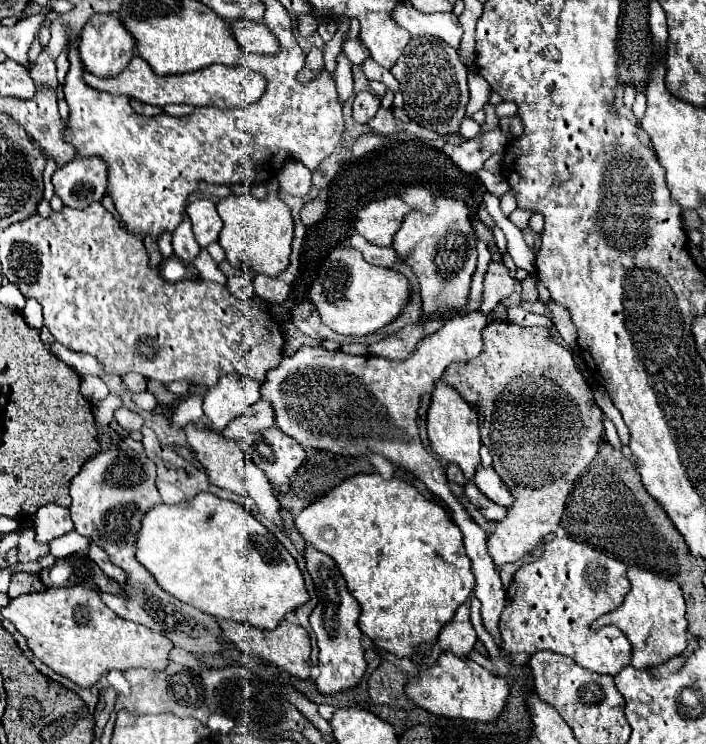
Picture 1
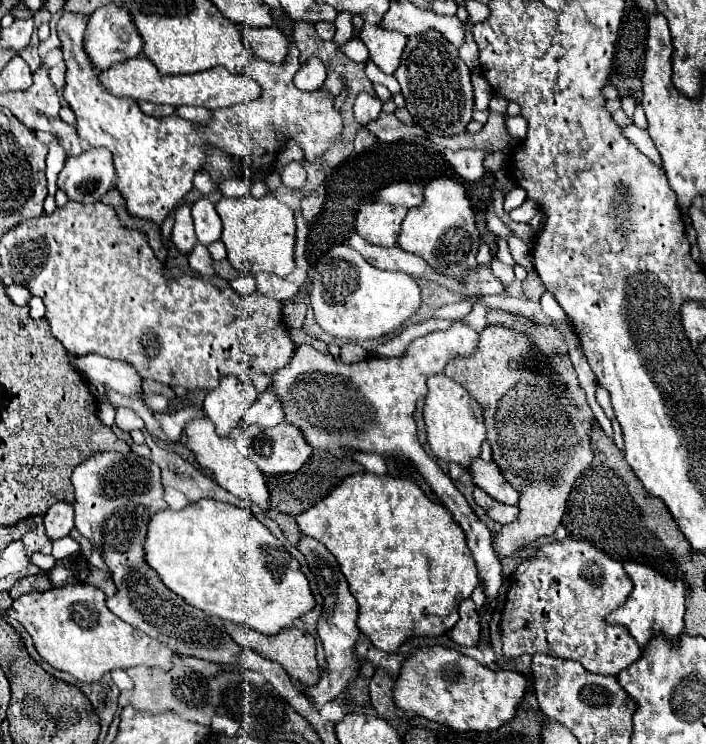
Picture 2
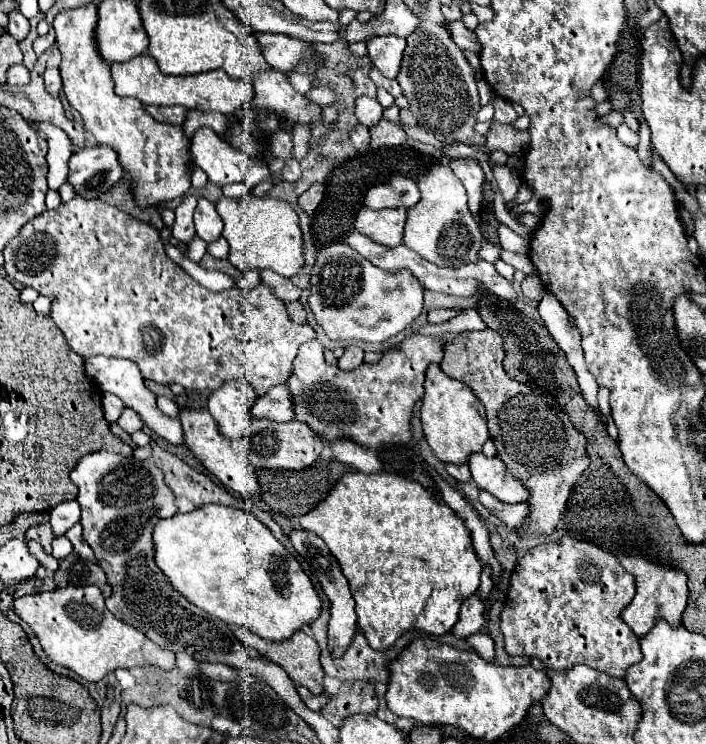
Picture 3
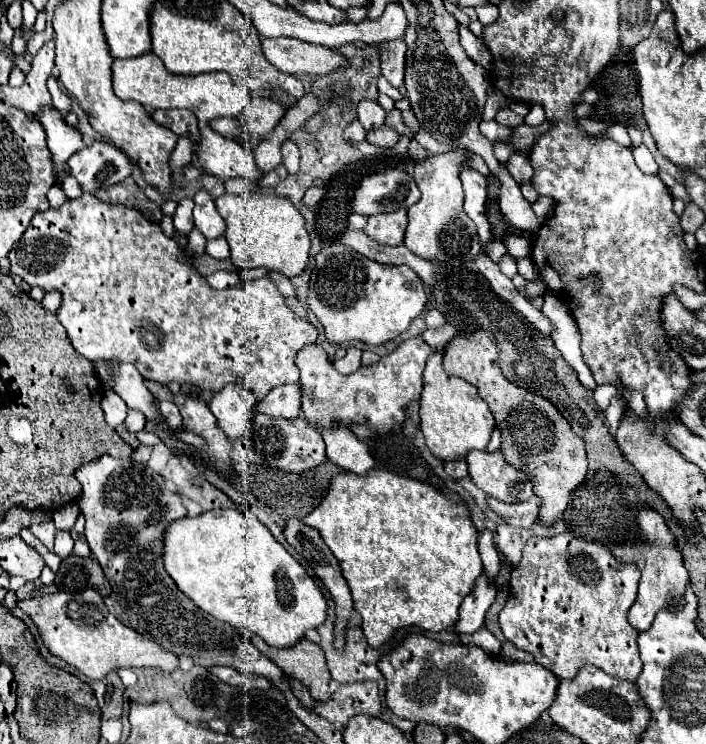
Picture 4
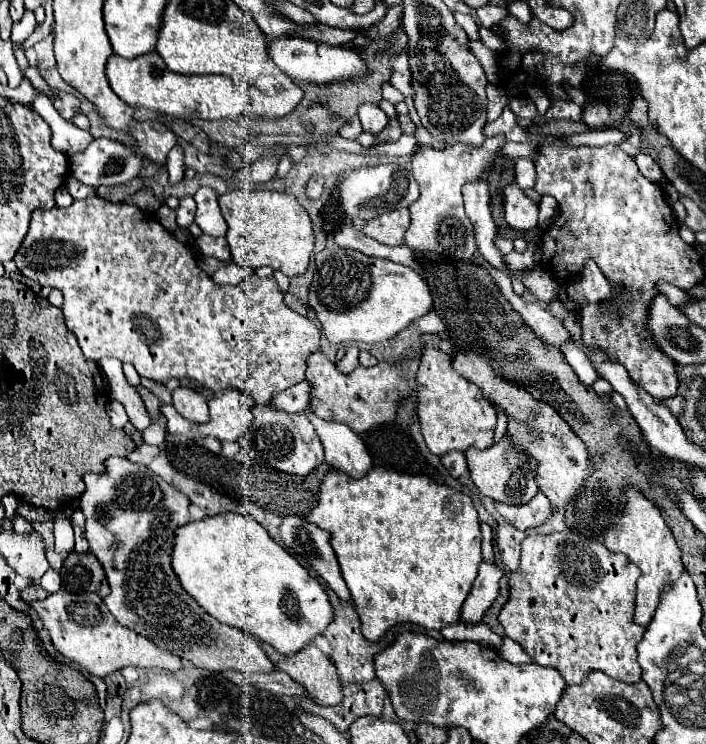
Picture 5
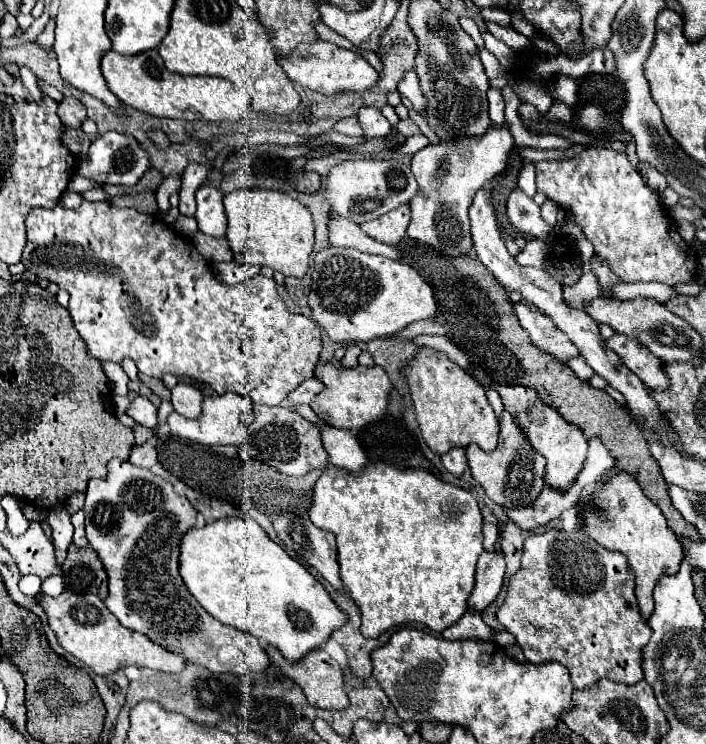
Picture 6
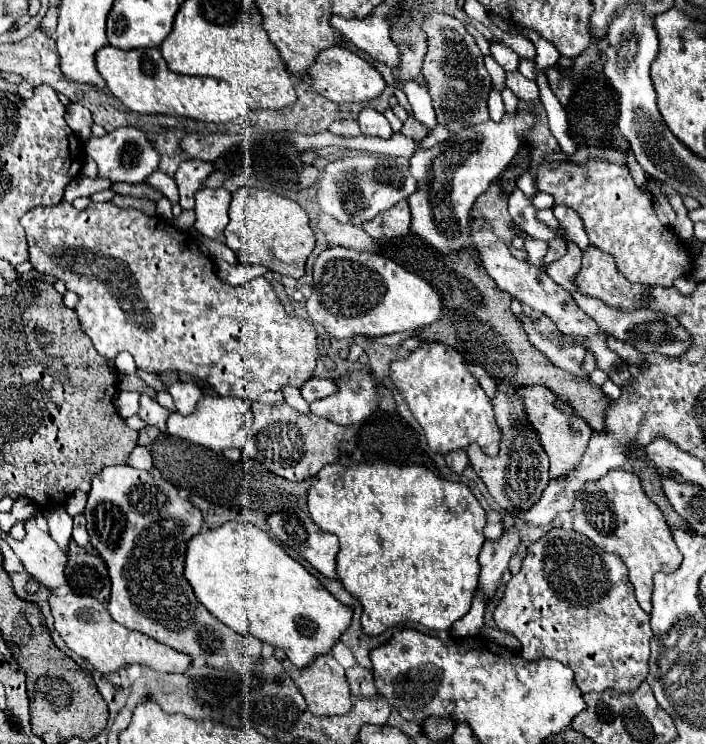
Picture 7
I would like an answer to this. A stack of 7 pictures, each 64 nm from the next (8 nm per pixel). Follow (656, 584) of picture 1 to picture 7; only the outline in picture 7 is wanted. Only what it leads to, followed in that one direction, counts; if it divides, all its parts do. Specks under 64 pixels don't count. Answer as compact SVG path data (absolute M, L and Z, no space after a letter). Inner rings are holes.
M616 468L602 476L600 480L588 482L582 490L576 492L572 506L574 530L590 538L604 552L616 554L628 568L630 582L636 588L636 600L644 612L650 612L652 596L652 578L656 572L674 572L682 564L680 550L676 548L670 526L664 520L664 514L642 490L642 482L634 472Z

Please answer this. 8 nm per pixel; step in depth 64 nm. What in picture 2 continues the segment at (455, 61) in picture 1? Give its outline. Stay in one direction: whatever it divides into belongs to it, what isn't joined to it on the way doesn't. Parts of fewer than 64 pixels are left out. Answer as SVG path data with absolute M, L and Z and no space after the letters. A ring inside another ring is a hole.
M426 30L408 38L394 78L400 82L406 108L418 126L436 136L454 136L466 132L474 112L470 68L458 56L458 48L450 44L438 30Z

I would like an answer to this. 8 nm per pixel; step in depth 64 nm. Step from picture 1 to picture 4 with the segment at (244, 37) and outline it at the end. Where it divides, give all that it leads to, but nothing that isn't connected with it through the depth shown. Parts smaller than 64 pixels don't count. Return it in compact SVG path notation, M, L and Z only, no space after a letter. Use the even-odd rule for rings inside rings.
M264 38L264 56L284 74L292 76L328 76L340 68L350 66L348 58L336 48L326 48L318 44L308 44L304 40L292 38Z

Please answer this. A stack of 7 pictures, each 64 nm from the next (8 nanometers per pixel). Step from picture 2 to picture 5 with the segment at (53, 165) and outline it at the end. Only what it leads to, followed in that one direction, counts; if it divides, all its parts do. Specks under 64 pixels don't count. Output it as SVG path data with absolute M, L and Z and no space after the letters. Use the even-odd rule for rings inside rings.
M38 94L32 108L50 124L52 128L52 146L56 150L60 150L66 156L74 156L82 150L86 150L86 146L92 142L92 136L84 130L80 130L76 124L64 120L52 106L52 100Z

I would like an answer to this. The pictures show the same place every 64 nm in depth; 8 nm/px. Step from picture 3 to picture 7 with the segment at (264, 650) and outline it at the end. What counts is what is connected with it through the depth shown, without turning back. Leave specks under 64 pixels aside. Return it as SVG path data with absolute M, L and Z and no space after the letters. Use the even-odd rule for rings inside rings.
M276 650L274 654L280 664L284 666L284 670L288 672L288 676L294 680L296 688L302 692L302 696L306 698L306 704L308 704L308 710L318 716L318 718L326 718L326 716L340 716L340 714L348 714L352 710L352 694L350 694L350 688L348 688L348 682L346 682L346 676L344 676L344 668L328 654L328 656L318 656L316 662L312 662L312 668L296 668L284 652Z

